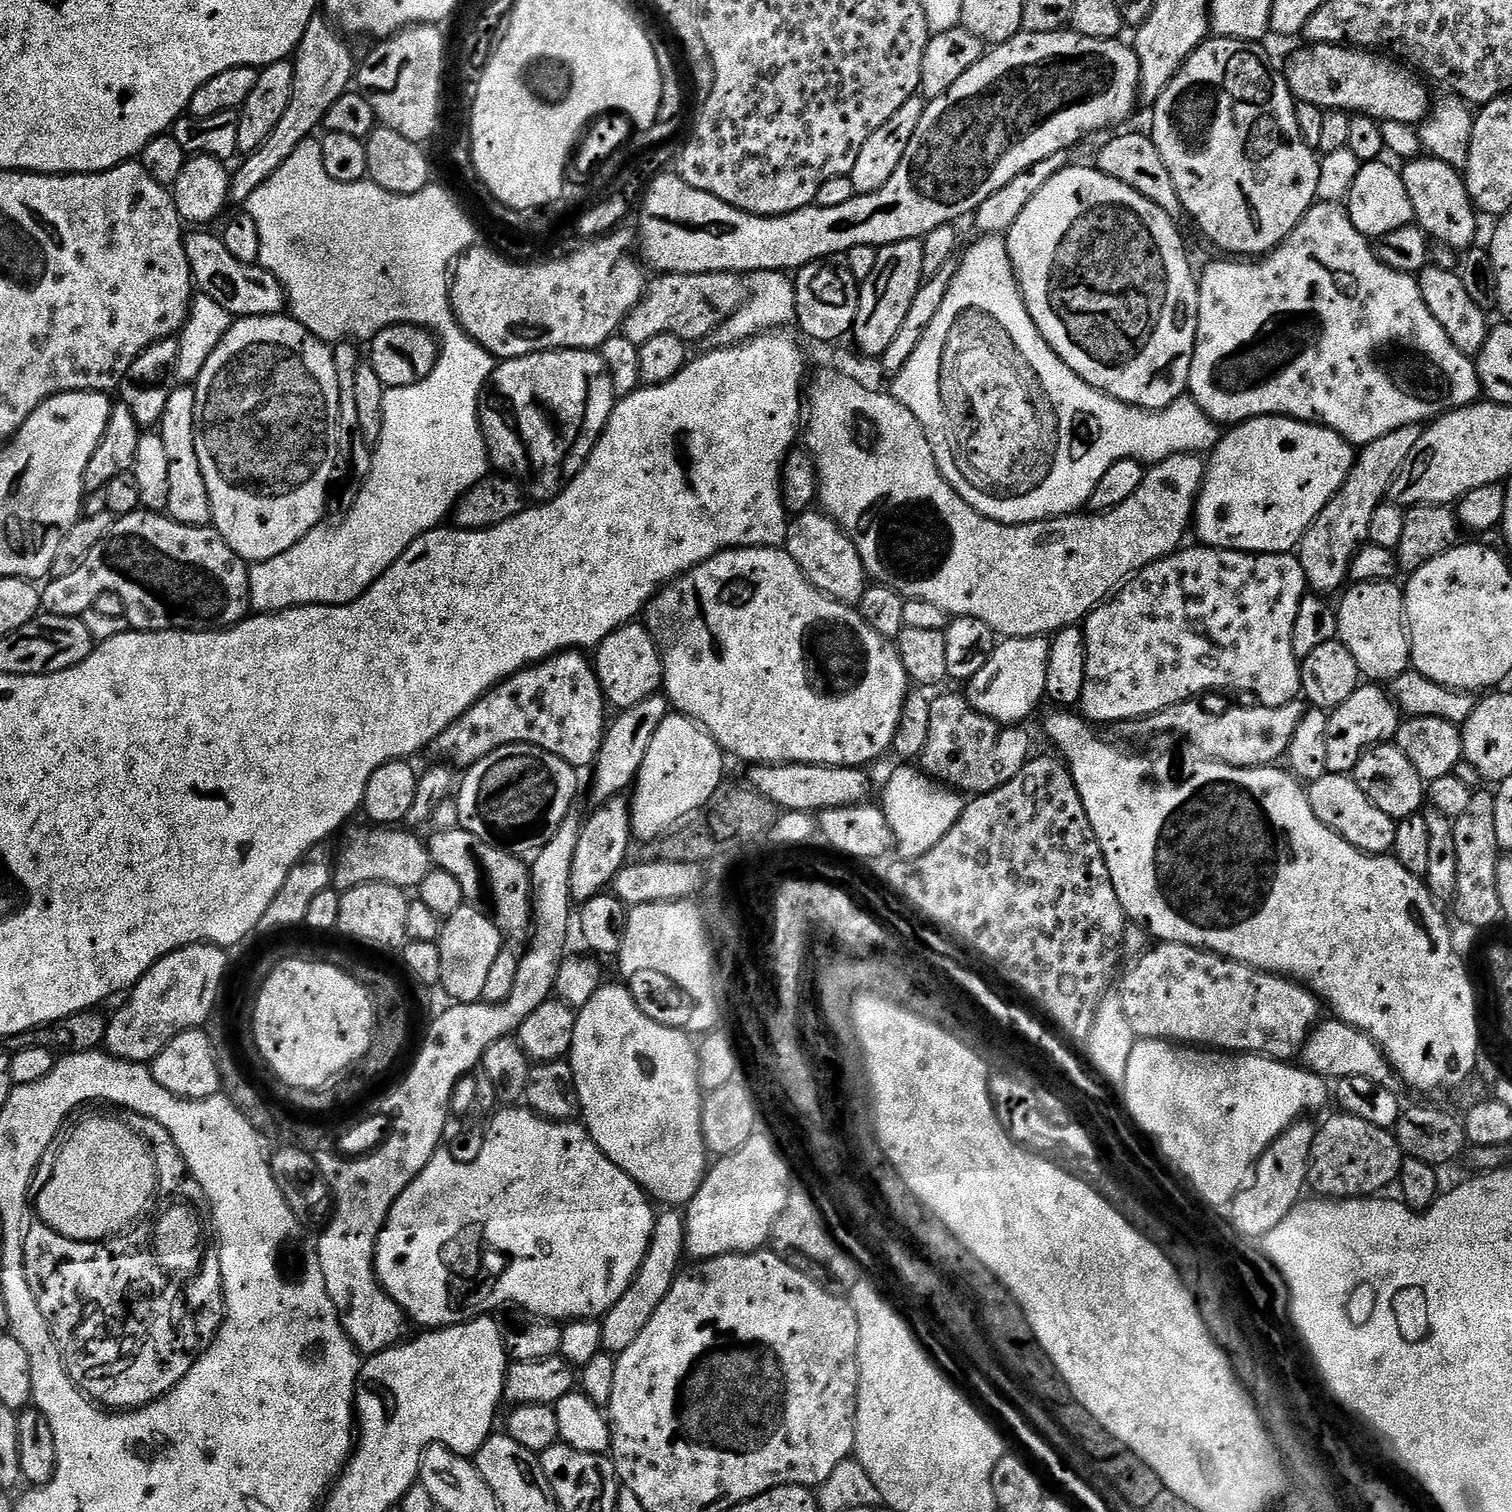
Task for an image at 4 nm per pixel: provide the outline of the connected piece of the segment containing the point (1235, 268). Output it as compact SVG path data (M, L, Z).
M1317 202L1312 205L1312 209L1308 211L1304 217L1298 222L1298 226L1271 252L1259 258L1220 258L1224 260L1216 260L1203 273L1198 276L1200 285L1200 301L1198 302L1198 330L1196 331L1196 345L1194 346L1194 358L1190 366L1190 378L1188 379L1188 392L1194 402L1198 402L1198 406L1202 406L1202 410L1211 419L1216 421L1220 426L1235 426L1242 424L1246 420L1253 420L1259 416L1287 416L1289 420L1302 420L1306 424L1319 424L1323 427L1334 430L1338 435L1344 437L1349 444L1353 446L1363 446L1374 442L1374 438L1382 438L1382 434L1390 434L1399 428L1410 428L1413 426L1423 425L1425 422L1431 422L1438 416L1444 415L1446 412L1452 412L1455 408L1464 408L1468 404L1477 403L1481 399L1482 389L1480 387L1480 379L1476 373L1476 366L1473 357L1462 354L1462 350L1458 350L1458 346L1454 346L1454 342L1450 342L1450 338L1446 338L1446 330L1442 330L1442 326L1438 326L1438 321L1430 314L1430 310L1426 310L1426 302L1422 302L1422 290L1420 289L1420 281L1411 272L1399 272L1390 266L1386 266L1376 257L1376 249L1370 243L1369 237L1362 235L1354 226L1354 222L1350 222L1348 217L1348 209L1343 203L1323 203Z

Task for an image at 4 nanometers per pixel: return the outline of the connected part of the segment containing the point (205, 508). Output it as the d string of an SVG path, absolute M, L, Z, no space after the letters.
M173 387L170 398L166 402L166 410L160 419L158 431L162 443L166 445L166 455L170 462L170 502L166 509L167 515L186 526L207 528L212 523L212 511L206 480L202 478L202 468L198 466L198 454L194 442L195 401L195 387Z

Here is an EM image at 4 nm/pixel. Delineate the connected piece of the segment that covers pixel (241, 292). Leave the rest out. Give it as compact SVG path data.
M192 230L185 235L186 262L190 262L193 285L205 296L205 301L226 310L229 317L278 316L285 311L286 293L281 277L267 272L259 263L243 264L226 250L223 239L212 230Z

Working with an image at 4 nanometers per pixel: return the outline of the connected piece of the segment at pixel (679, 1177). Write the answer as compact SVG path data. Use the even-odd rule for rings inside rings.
M605 983L586 1002L584 1008L579 1009L576 1014L576 1025L574 1026L574 1042L570 1053L570 1063L574 1070L574 1086L578 1090L580 1099L580 1116L588 1133L594 1138L598 1150L614 1162L632 1179L639 1188L644 1189L653 1201L661 1200L664 1206L686 1206L696 1196L697 1190L702 1186L705 1176L708 1175L710 1167L710 1153L708 1147L704 1145L704 1135L702 1134L702 1112L704 1110L704 1096L700 1086L700 1058L697 1045L692 1044L693 1037L689 1033L678 1028L667 1028L658 1022L654 1022L634 1002L630 990L623 983L608 984Z

